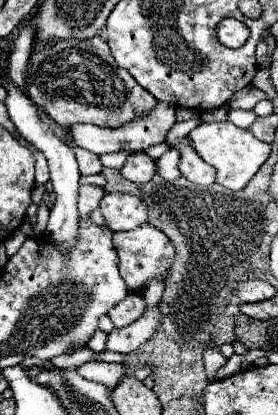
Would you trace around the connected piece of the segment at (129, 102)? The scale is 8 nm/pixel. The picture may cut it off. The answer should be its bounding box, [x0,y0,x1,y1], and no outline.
[26,35,158,129]

